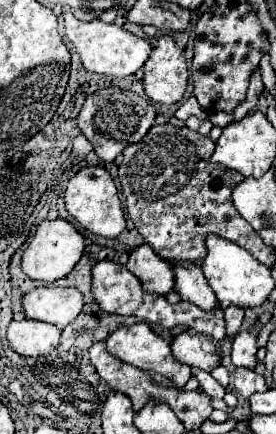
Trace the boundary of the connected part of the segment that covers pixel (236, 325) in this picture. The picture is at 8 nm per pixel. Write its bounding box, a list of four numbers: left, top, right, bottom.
[225,304,245,336]

